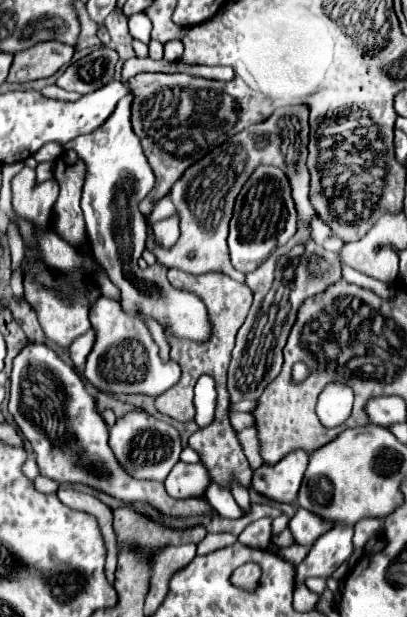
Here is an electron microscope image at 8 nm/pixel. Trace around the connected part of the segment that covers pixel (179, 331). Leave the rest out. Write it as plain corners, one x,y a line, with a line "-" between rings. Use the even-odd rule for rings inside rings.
128,92
118,102
112,116
98,130
86,136
78,136
66,144
66,148
78,152
88,168
86,184
82,190
82,210
86,218
86,230
92,240
92,256
100,262
106,276
120,288
122,308
126,312
144,312
154,316
178,338
206,340
210,334
210,322
202,300
190,292
172,288
166,280
164,266
158,264
146,270
138,268
138,258
144,252
148,230
138,204
150,194
156,178
142,152
138,136
132,130
132,100
134,94

